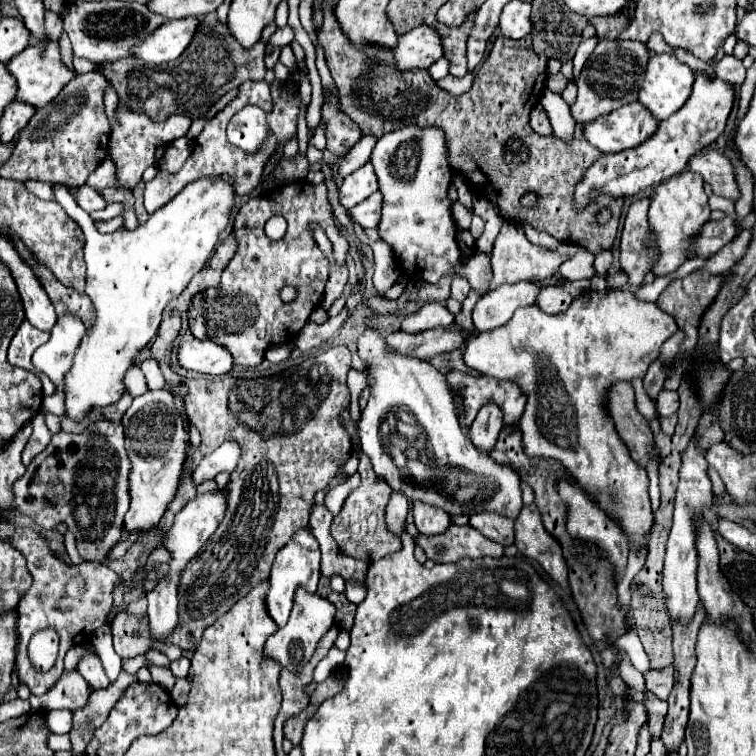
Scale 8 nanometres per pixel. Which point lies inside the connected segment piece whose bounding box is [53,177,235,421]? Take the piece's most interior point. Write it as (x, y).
(131, 275)

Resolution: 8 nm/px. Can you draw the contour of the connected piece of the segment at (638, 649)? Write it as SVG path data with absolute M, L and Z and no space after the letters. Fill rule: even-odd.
M629 631L629 635L623 635L623 637L619 637L617 641L619 641L617 647L621 647L621 649L629 655L633 667L635 667L639 673L645 675L647 671L651 671L649 659L647 659L647 655L645 655L645 651L643 651L643 645L641 645L641 641L639 641L639 637L637 637L635 631Z

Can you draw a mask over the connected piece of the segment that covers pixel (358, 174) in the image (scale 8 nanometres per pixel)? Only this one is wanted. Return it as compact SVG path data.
M367 163L343 179L339 187L339 203L345 209L351 209L353 205L373 195L375 191L377 191L377 177L373 173L373 165Z

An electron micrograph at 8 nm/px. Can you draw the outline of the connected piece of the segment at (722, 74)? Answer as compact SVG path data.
M733 55L723 57L723 59L721 59L719 63L715 63L713 67L715 67L715 73L717 73L717 77L719 77L721 81L729 81L729 85L733 85L733 87L743 85L743 81L745 81L745 67L743 67L743 63L741 63L739 59L735 59Z

